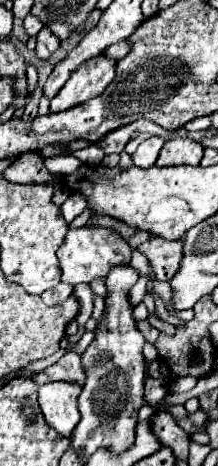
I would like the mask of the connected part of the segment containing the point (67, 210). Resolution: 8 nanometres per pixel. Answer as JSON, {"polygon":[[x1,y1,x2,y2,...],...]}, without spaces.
{"polygon":[[70,191,68,199,62,203,62,215,70,223,74,217,78,217,88,207,88,199,80,191]]}

